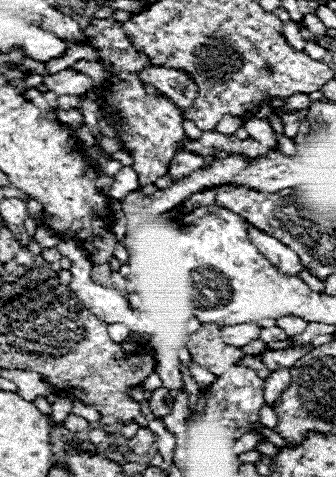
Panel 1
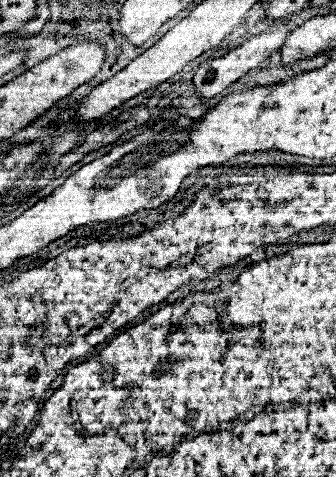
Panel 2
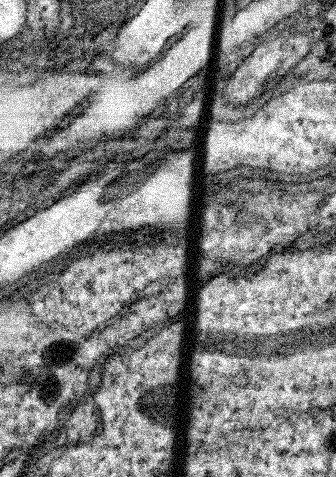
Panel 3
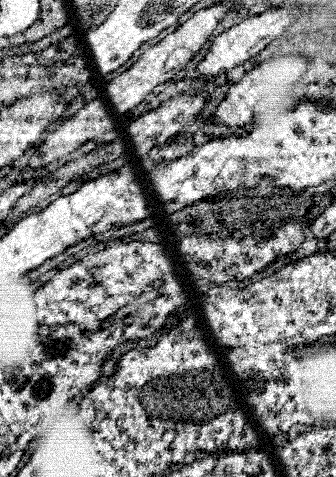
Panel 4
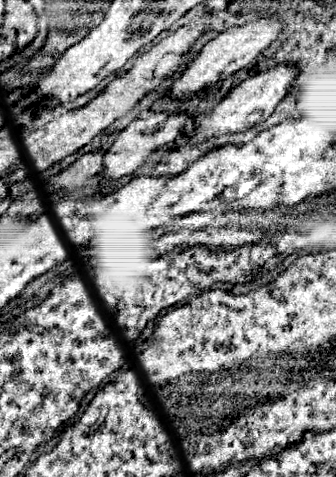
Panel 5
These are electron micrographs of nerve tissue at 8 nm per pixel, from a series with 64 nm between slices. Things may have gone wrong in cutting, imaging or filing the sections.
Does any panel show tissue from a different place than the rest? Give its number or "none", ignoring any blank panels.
1

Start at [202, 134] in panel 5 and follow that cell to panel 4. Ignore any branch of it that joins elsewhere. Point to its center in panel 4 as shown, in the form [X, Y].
[247, 103]

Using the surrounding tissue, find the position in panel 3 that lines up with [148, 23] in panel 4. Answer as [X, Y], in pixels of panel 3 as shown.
[174, 19]

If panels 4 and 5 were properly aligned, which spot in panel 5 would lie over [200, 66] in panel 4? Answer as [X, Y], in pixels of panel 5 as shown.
[199, 66]

